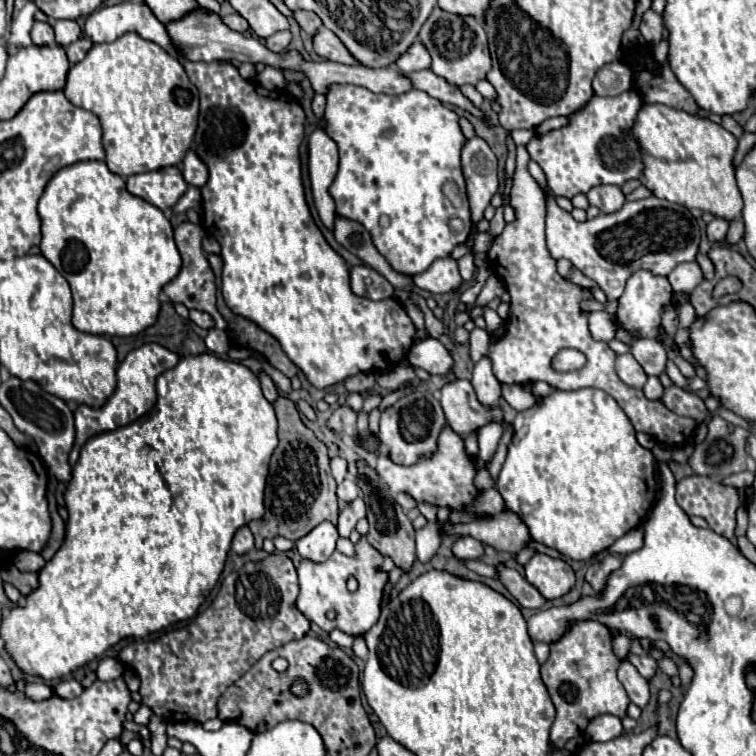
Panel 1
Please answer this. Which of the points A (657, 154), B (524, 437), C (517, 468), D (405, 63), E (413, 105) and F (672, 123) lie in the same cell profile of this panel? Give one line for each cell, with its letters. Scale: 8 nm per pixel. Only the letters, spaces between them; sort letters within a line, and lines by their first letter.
A F
B C
D
E

